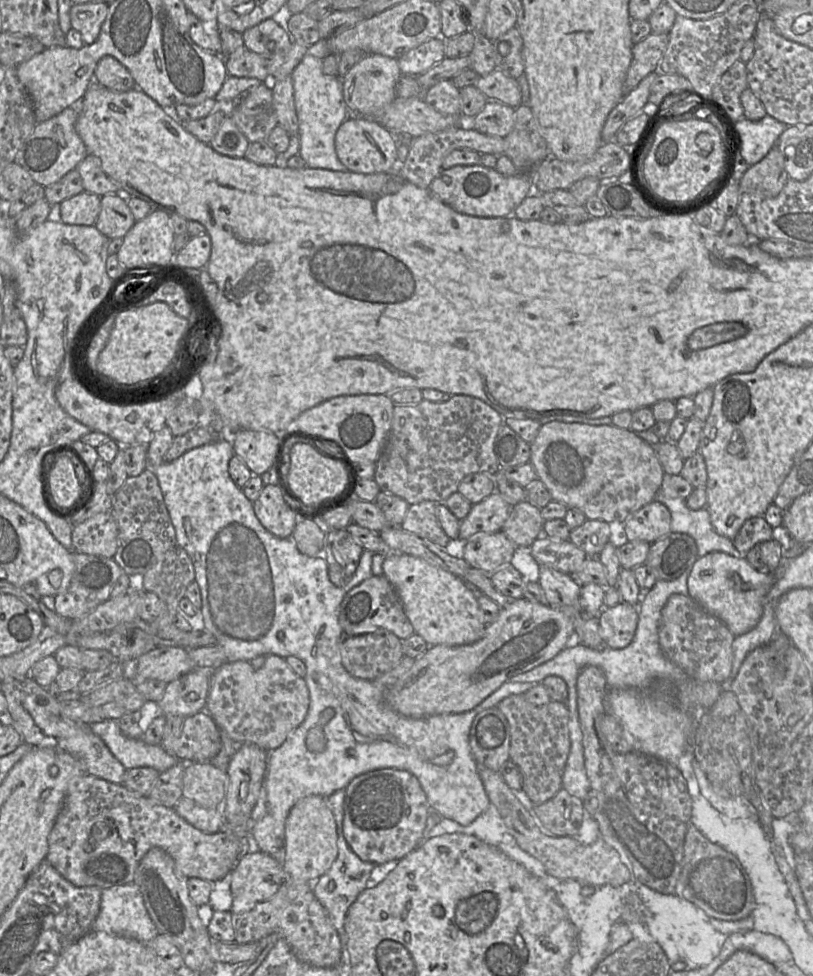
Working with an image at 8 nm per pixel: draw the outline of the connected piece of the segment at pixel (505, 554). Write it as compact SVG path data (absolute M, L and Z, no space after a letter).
M502 532L478 533L464 541L463 559L487 574L510 564L516 545Z

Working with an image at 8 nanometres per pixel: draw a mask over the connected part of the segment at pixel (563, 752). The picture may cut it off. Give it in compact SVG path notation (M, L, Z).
M518 694L503 699L497 708L510 726L509 756L523 775L522 789L535 805L543 804L562 788L563 772L571 745L566 704L551 700L542 706L535 706L523 694Z

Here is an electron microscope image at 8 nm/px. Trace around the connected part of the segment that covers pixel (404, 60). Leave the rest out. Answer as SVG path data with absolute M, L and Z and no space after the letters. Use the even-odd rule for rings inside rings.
M436 37L425 41L397 59L402 75L419 76L445 58L445 40Z

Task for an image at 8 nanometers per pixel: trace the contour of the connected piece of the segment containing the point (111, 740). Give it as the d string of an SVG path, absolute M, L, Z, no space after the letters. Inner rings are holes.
M105 719L90 724L89 728L103 740L126 770L147 766L162 773L178 761L161 744L151 745L141 738L125 736L120 730L118 721L119 719Z

